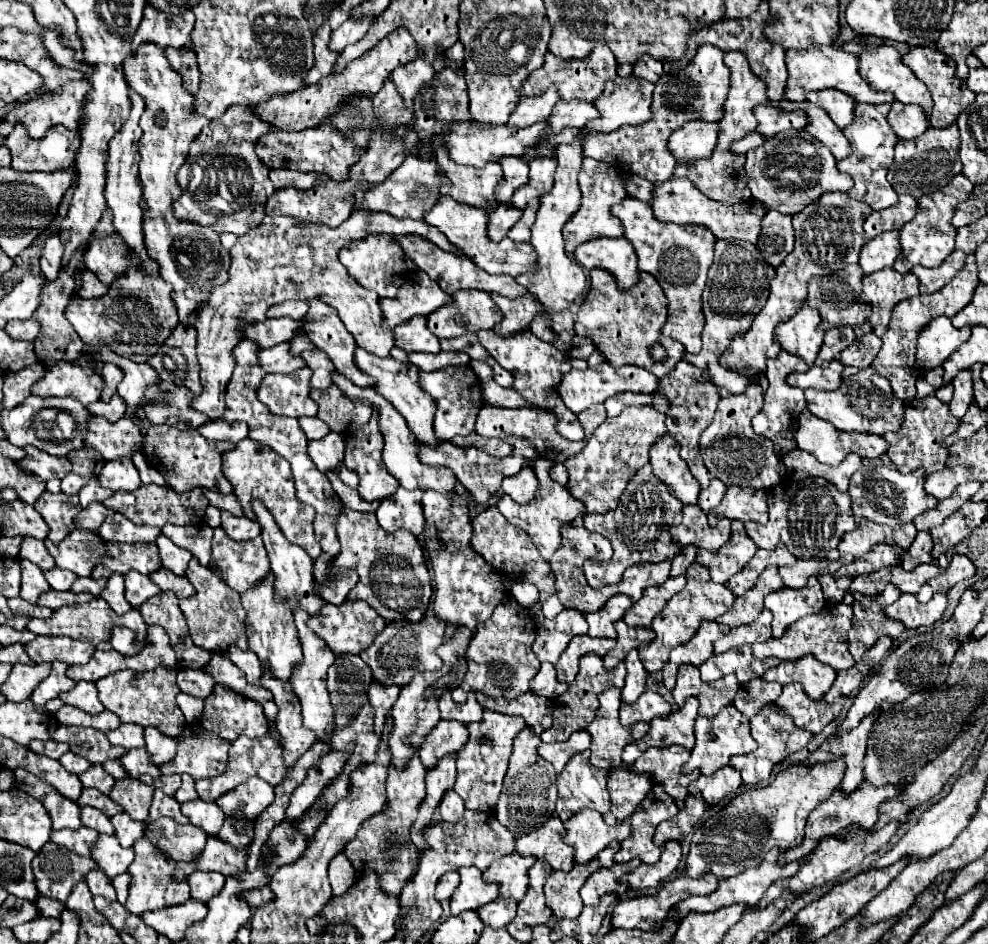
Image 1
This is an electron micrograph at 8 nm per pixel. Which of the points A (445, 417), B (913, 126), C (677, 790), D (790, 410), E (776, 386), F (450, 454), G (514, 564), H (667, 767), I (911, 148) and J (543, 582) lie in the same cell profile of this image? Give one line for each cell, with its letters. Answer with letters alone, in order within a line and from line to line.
A
B
C H
D E
F
G J
I

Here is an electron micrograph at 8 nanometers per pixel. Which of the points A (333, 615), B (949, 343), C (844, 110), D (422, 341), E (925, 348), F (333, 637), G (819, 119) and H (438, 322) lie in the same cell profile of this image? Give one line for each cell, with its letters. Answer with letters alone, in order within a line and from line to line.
A F
B E
C
D
G
H

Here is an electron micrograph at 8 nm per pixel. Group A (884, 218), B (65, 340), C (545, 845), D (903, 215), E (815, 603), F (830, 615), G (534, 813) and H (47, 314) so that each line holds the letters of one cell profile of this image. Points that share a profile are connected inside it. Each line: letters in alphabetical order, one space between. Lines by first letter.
A D
B H
C
E
F
G

